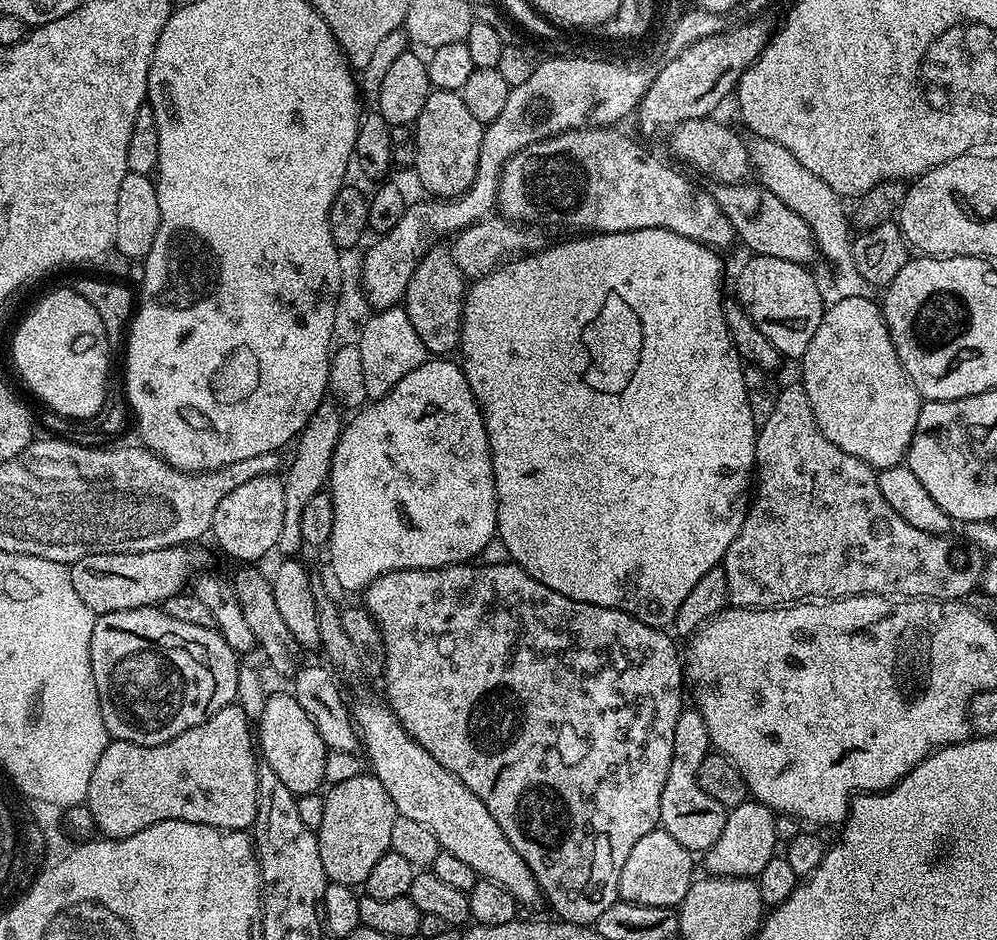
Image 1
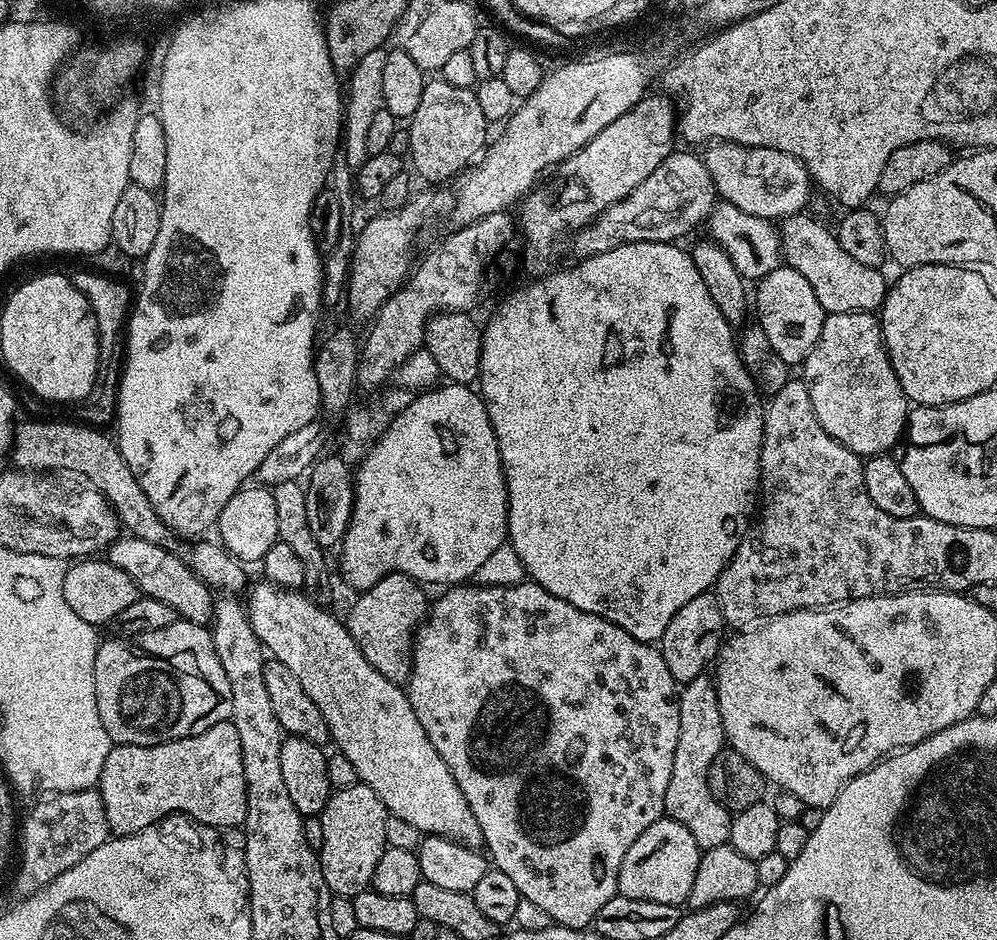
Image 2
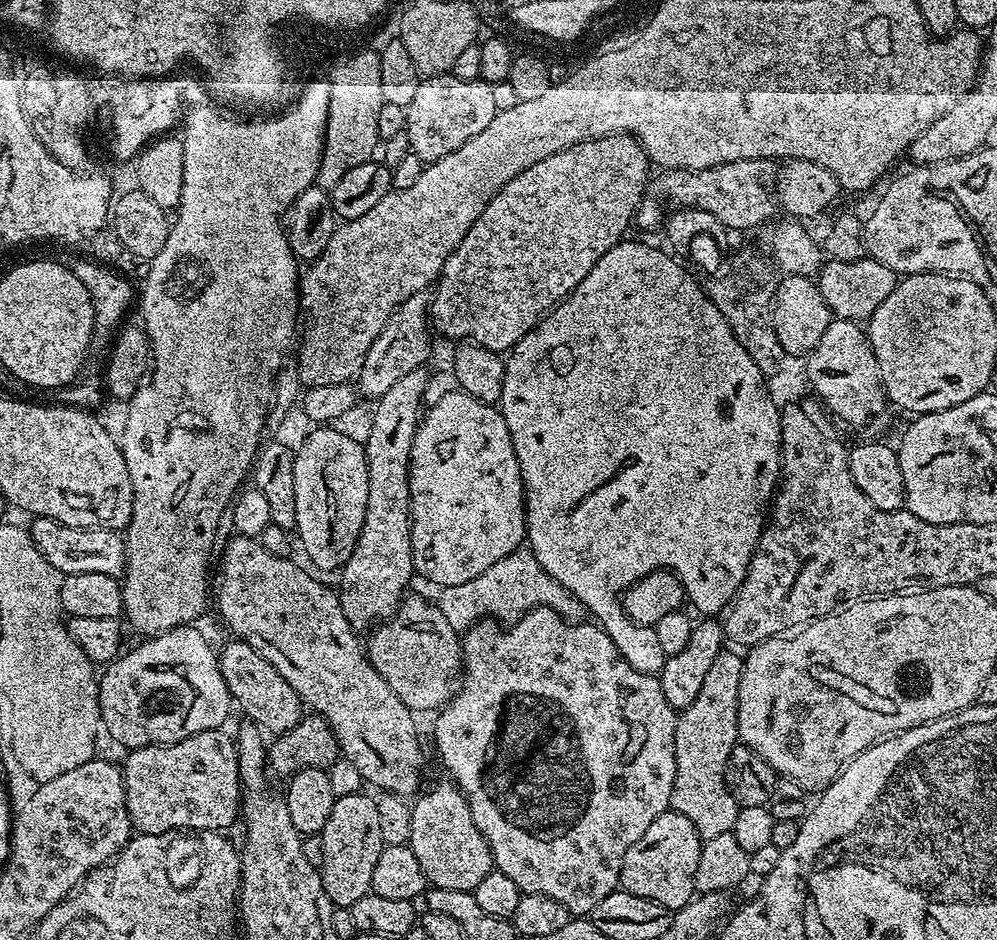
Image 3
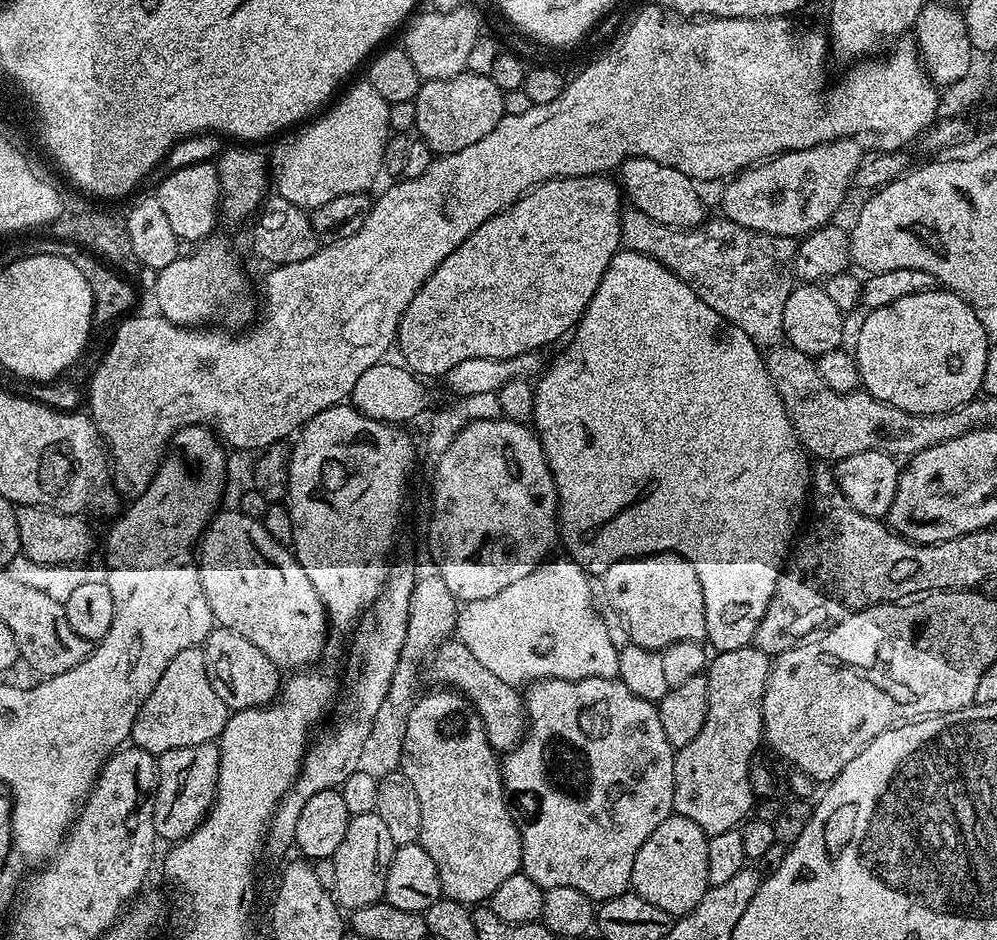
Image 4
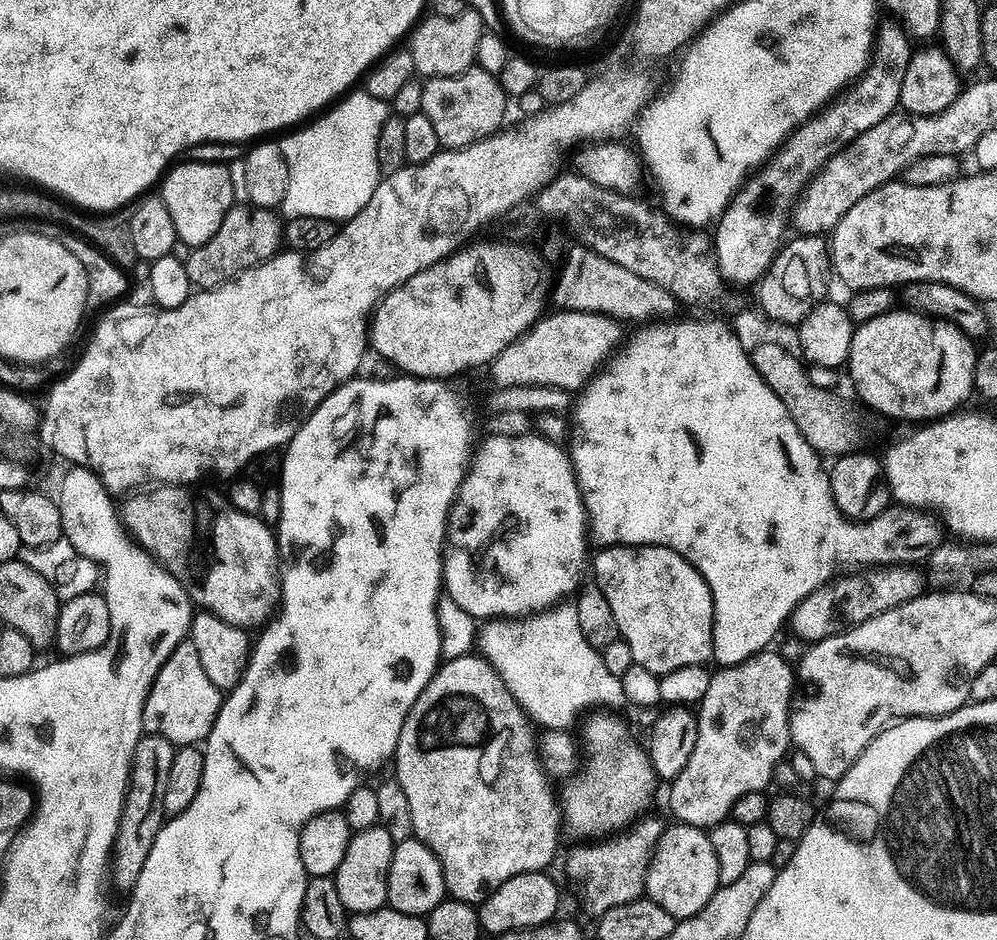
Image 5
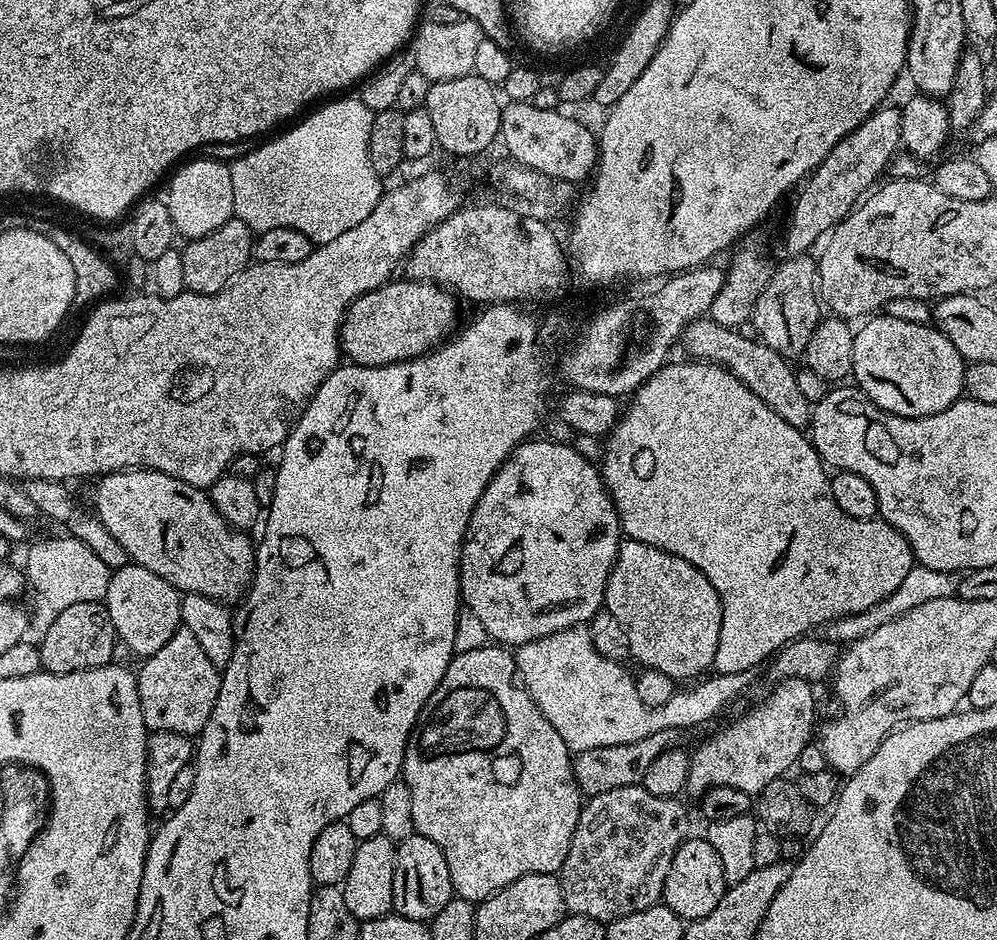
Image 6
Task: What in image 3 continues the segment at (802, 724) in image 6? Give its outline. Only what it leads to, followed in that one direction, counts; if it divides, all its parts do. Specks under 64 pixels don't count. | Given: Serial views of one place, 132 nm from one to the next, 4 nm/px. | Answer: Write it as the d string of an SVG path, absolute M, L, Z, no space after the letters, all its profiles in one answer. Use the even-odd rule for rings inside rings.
M722 650L714 663L710 665L706 679L702 681L702 690L698 690L698 698L690 702L677 715L676 733L674 734L674 754L676 755L676 773L674 774L674 790L672 791L671 811L682 814L682 818L690 818L690 826L700 835L701 841L718 838L718 834L731 832L734 822L738 818L741 807L734 802L730 790L724 781L726 758L730 758L730 750L738 742L738 682L742 674L744 656L741 653Z

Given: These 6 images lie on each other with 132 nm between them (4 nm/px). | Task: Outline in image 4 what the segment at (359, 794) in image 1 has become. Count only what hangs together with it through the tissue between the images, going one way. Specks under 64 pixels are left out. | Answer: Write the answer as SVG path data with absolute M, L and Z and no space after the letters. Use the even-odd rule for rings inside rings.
M376 812L358 814L349 819L346 834L343 835L336 853L330 857L334 862L332 895L341 909L361 908L384 900L386 874L390 870L390 862L397 847L394 838L390 838L388 827L382 823L382 818L378 818Z

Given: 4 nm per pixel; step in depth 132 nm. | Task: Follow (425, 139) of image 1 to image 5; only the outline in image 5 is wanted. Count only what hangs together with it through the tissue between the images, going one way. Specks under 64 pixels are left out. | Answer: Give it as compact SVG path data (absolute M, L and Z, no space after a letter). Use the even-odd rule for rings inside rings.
M473 66L457 76L429 76L423 81L423 86L420 110L426 114L426 118L430 118L430 123L434 125L441 149L469 148L474 142L493 136L495 132L505 127L504 115L508 112L510 97L502 90L499 79L490 75L489 72L483 72L481 68Z

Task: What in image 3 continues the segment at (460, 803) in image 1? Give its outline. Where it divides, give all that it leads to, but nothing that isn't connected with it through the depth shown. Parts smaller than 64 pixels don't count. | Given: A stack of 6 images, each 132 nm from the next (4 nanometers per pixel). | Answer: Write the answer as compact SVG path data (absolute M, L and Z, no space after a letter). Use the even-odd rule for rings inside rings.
M233 535L222 553L224 565L220 568L220 616L232 627L233 637L245 640L294 690L313 713L328 721L340 743L343 759L358 766L358 774L376 790L396 792L412 798L421 791L420 771L424 768L424 752L416 733L416 720L411 708L386 686L382 674L372 668L362 640L352 631L346 614L342 614L340 597L320 580L311 576L307 567L299 568L288 556L275 556L261 546L259 539Z

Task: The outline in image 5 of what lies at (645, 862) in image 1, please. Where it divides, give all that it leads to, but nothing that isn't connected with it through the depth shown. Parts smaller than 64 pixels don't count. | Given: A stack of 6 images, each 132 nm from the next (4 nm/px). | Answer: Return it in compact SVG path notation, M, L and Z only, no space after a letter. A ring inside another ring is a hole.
M672 822L658 838L656 848L648 863L644 883L647 899L652 900L674 919L685 920L702 910L706 902L721 885L718 878L718 858L714 858L714 846L710 846L708 832L689 824Z

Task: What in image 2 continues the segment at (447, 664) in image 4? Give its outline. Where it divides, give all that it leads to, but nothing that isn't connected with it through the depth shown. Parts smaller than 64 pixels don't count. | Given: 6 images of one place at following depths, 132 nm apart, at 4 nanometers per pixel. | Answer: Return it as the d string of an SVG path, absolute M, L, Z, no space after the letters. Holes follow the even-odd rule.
M390 572L374 586L363 589L346 615L350 638L354 638L366 662L370 662L378 674L399 685L403 685L412 673L412 642L430 607L430 596L423 591L427 592L412 576Z

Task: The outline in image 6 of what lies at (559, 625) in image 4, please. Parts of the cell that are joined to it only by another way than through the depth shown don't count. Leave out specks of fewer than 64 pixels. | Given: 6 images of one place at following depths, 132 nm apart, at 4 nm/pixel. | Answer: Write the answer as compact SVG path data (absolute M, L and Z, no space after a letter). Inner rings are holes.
M577 626L558 630L554 634L546 634L546 638L538 638L534 642L519 645L514 655L519 683L530 694L530 698L534 698L538 710L546 714L550 726L554 726L554 730L562 734L562 742L566 742L566 746L573 753L594 750L602 746L633 744L654 735L662 728L672 729L672 720L676 720L676 716L684 716L684 712L680 712L680 700L674 700L670 695L668 699L672 704L676 704L672 712L660 712L660 716L644 712L645 697L640 697L631 674L623 668L623 663L610 660L596 652L587 627Z

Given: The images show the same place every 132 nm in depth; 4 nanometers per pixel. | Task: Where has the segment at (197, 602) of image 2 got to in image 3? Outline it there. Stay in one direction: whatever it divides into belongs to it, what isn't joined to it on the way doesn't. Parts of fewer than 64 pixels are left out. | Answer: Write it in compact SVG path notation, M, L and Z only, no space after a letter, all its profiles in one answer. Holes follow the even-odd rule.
M37 516L31 521L30 531L34 546L64 576L74 574L110 574L123 577L126 571L126 540L114 529L84 529L62 525L50 518Z

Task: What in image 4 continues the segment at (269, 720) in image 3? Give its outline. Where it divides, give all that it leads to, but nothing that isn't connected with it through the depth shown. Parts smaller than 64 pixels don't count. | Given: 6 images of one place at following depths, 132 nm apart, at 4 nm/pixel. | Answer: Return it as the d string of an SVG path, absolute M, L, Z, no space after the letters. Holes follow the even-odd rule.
M213 627L212 633L204 639L202 651L206 658L206 678L210 678L214 694L222 698L229 710L263 708L279 697L281 669L273 660L266 658L266 654L262 654L254 642L246 642L242 634L234 634L234 630L229 628Z

